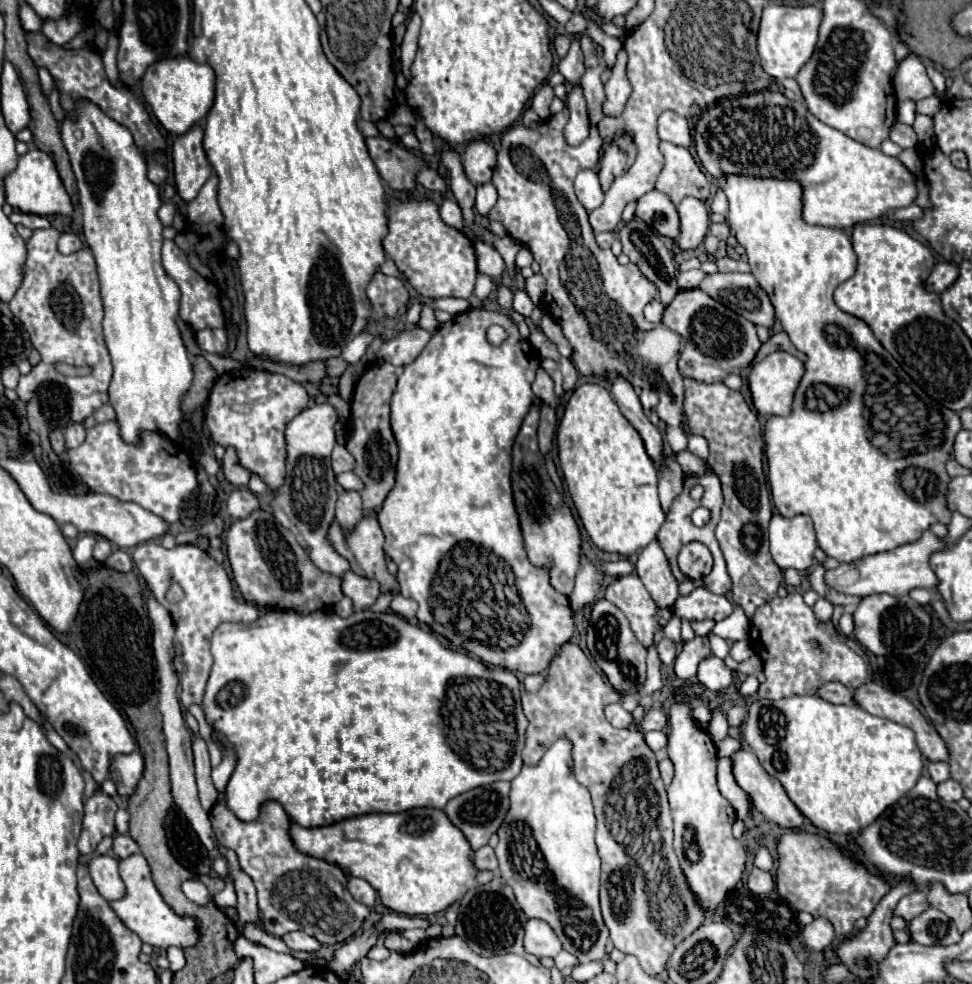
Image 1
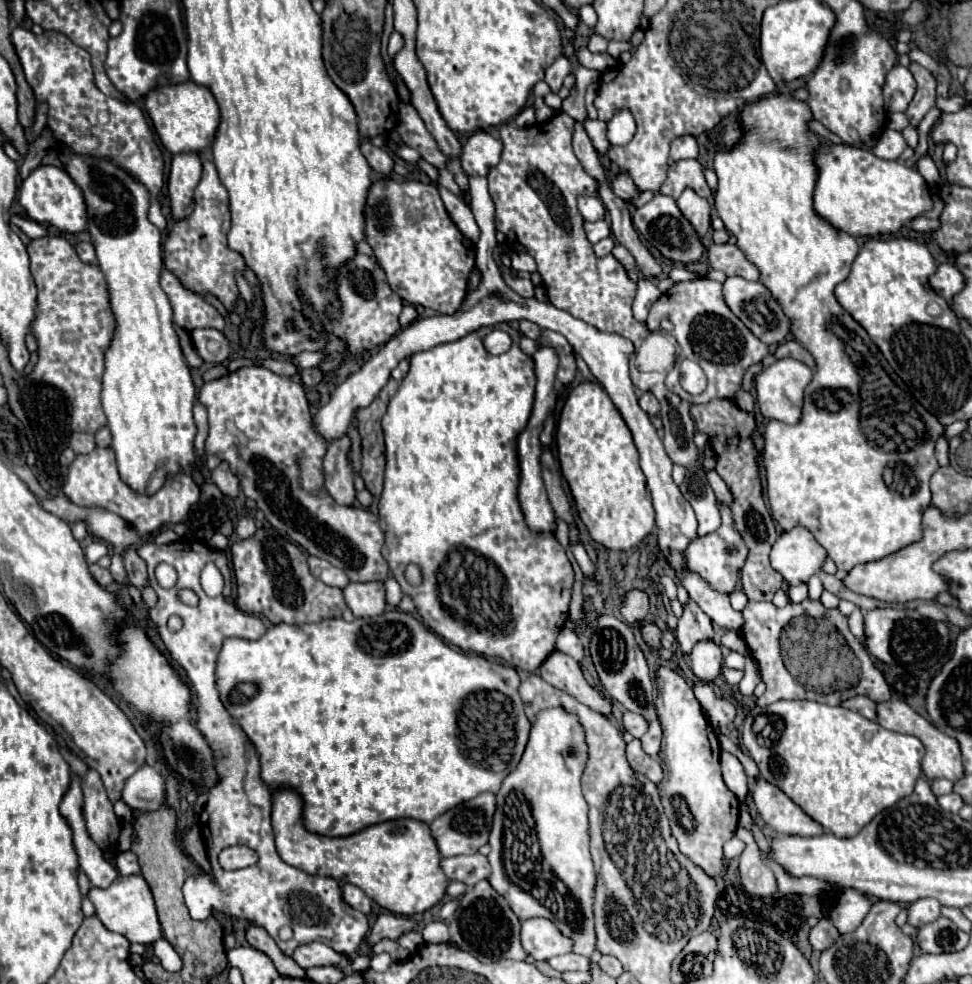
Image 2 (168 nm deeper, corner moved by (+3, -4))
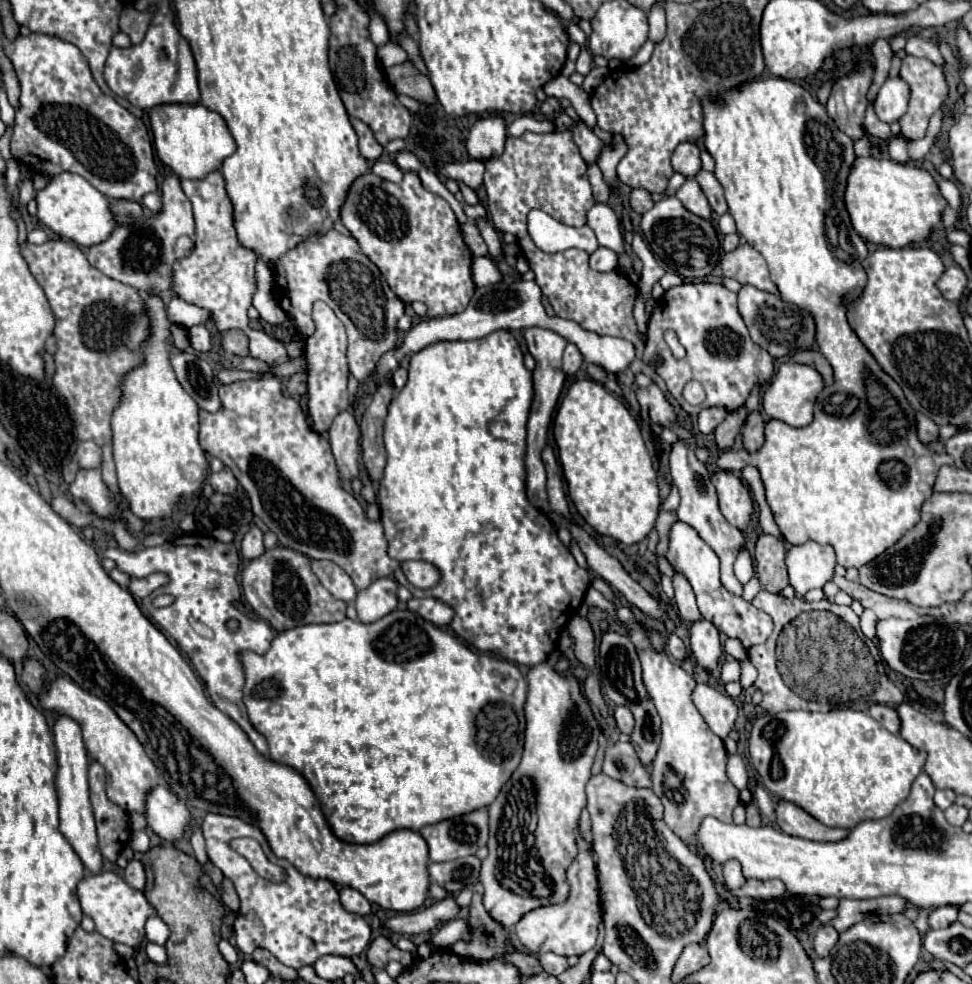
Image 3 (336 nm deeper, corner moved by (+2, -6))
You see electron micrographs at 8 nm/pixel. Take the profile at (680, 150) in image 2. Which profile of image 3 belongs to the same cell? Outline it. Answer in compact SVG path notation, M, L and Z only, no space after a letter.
M684 142L672 154L672 168L684 176L694 176L700 170L700 150L696 144Z

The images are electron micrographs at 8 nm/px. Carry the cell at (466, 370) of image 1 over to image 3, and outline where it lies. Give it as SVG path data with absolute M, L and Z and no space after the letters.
M496 330L480 340L468 340L468 342L438 342L426 346L422 352L416 352L410 358L408 368L408 382L400 390L400 394L392 400L388 408L386 422L383 425L383 441L388 452L388 464L384 469L384 478L380 480L378 490L378 504L382 512L382 526L388 540L388 554L390 558L404 562L404 560L426 560L434 564L440 572L440 582L434 588L418 590L414 588L406 578L402 570L394 572L394 578L398 584L406 586L414 598L426 598L432 596L448 606L454 608L454 620L450 622L450 628L466 640L470 646L474 646L480 652L492 652L496 656L502 656L510 662L522 664L522 666L536 666L542 664L554 650L556 640L560 638L562 630L570 622L570 614L576 614L578 606L584 600L584 594L590 586L590 576L584 568L580 568L570 554L570 550L560 542L556 536L556 528L552 520L544 512L540 512L540 530L538 530L538 510L526 500L526 470L524 470L524 452L526 452L526 422L530 414L532 404L532 372L524 366L524 354L520 350L520 344L508 330Z

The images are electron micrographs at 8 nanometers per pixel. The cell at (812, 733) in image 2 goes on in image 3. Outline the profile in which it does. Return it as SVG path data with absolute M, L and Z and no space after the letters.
M850 708L830 710L826 714L808 710L784 710L780 714L758 716L752 724L748 746L750 760L754 756L754 768L758 770L768 792L804 808L810 816L826 826L846 830L864 820L880 820L888 816L896 804L908 798L912 782L922 772L926 762L924 750L920 752L898 734L888 732L866 712Z

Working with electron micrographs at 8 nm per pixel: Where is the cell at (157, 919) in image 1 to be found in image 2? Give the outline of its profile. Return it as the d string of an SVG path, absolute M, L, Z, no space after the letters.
M117 876L109 888L93 888L89 900L93 902L95 914L103 922L103 926L125 936L129 942L153 944L157 938L161 938L153 894L143 876Z

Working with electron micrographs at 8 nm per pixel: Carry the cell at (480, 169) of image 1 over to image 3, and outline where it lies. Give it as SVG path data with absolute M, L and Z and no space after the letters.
M490 116L476 120L476 124L470 128L466 148L472 160L486 162L490 158L498 158L504 152L504 142L506 142L504 120Z

